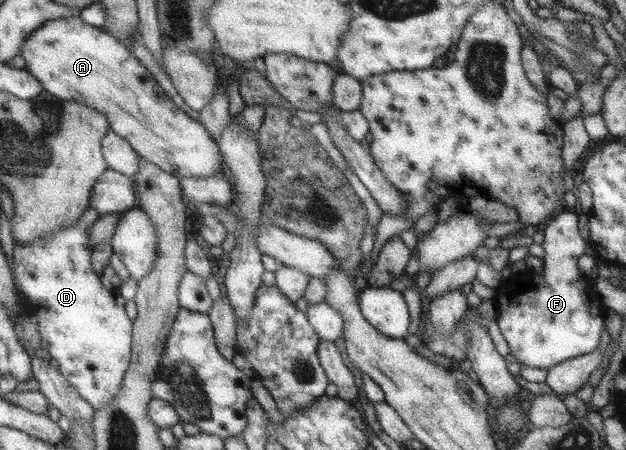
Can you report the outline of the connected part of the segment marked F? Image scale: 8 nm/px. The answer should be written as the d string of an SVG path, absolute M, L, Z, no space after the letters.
M571 208L558 210L542 229L544 249L543 267L539 273L531 268L523 271L512 271L510 276L503 279L491 299L496 315L496 324L507 343L509 352L517 363L527 367L549 369L561 361L589 353L597 347L599 335L603 327L604 308L598 293L591 286L587 275L577 268L577 258L585 253L586 239L577 230L578 216Z

